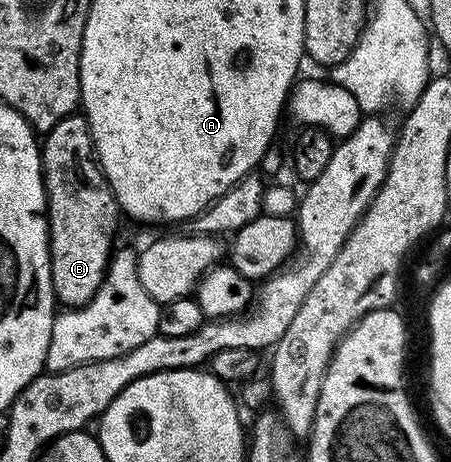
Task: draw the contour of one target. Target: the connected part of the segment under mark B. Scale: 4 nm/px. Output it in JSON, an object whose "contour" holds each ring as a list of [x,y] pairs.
{"contour":[[[83,114],[68,115],[54,129],[43,136],[40,161],[44,169],[44,194],[48,200],[48,252],[50,253],[50,273],[52,288],[57,300],[65,308],[78,308],[88,304],[104,281],[109,259],[114,252],[112,238],[116,235],[116,215],[118,208],[108,180],[98,166],[96,146],[88,131],[88,121]]]}

